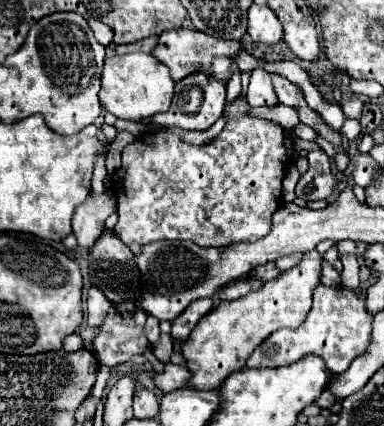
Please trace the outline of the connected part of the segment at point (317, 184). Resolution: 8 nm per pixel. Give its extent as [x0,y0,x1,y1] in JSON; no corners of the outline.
[297,150,337,200]

